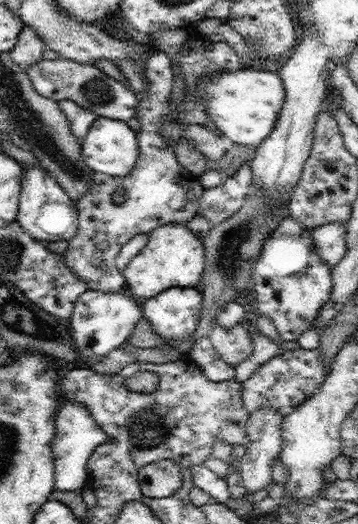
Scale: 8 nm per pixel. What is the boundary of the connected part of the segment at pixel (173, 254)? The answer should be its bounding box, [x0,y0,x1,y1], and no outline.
[123,223,205,303]

